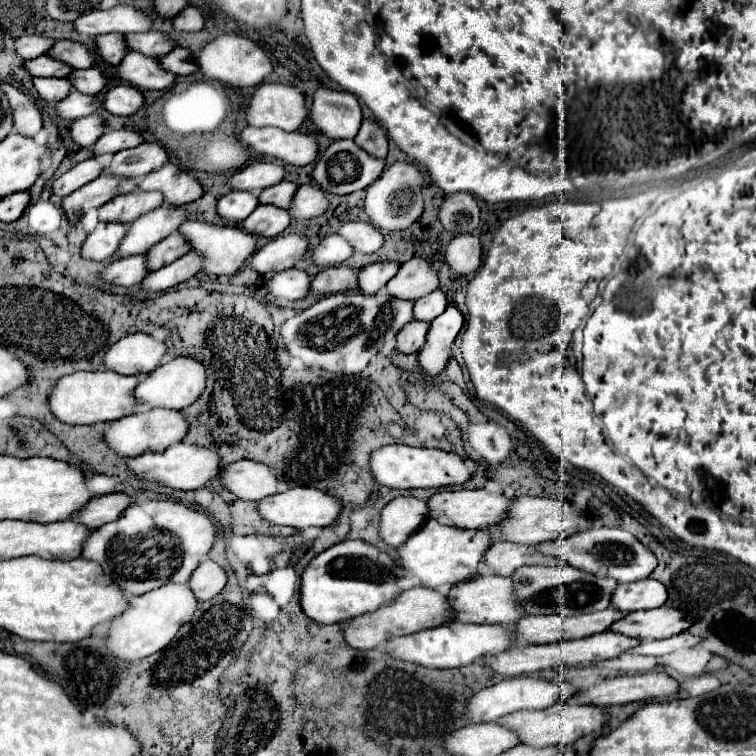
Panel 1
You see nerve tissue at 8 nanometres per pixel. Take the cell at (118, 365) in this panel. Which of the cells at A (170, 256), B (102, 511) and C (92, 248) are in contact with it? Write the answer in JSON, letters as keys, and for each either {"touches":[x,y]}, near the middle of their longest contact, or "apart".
{"A":"apart","B":"apart","C":"apart"}

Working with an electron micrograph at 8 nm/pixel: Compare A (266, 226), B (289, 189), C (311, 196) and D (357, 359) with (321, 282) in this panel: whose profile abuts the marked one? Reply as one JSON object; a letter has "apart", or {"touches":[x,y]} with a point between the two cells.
{"A":"apart","B":"apart","C":"apart","D":{"touches":[340,292]}}

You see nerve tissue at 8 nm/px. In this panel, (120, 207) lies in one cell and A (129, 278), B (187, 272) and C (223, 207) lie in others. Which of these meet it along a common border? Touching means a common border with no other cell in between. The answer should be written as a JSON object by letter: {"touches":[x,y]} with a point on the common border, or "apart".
{"A":"apart","B":"apart","C":"apart"}

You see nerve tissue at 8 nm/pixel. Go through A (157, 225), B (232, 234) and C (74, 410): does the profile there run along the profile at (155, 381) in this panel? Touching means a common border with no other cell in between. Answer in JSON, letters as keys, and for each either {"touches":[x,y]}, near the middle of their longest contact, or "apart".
{"A":"apart","B":"apart","C":{"touches":[134,392]}}

